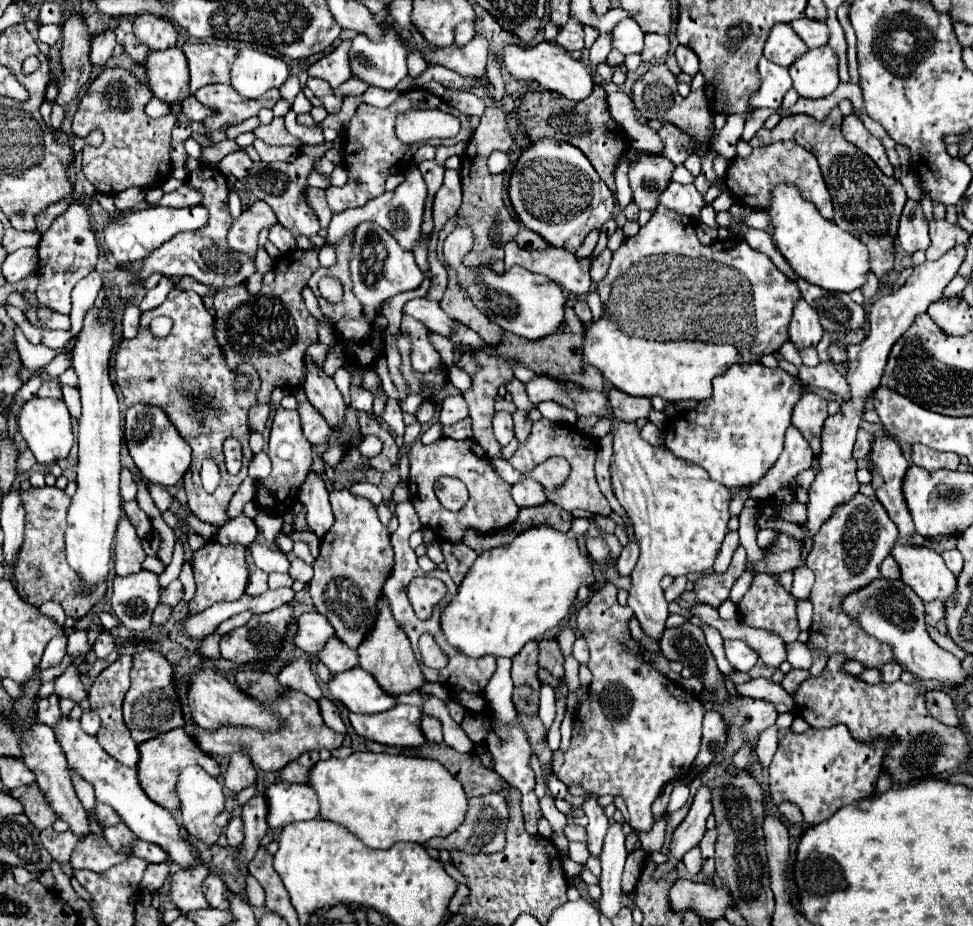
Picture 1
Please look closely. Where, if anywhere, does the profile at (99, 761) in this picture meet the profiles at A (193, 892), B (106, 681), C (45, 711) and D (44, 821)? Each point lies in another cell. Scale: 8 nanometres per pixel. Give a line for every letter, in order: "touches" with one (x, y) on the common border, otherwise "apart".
A: touches (192, 866)
B: touches (111, 755)
C: touches (57, 721)
D: apart

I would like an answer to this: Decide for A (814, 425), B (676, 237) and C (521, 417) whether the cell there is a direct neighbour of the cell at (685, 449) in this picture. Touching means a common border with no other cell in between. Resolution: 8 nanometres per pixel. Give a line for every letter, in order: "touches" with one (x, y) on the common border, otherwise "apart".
A: touches (793, 409)
B: touches (723, 373)
C: apart

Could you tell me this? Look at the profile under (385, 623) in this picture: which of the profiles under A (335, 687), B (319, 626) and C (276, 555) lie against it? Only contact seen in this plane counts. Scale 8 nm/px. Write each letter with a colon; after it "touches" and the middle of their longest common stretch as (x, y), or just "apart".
A: touches (377, 681)
B: apart
C: apart

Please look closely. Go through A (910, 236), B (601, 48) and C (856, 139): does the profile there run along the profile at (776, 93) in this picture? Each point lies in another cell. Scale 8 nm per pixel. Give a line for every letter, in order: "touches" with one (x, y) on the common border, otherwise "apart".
A: apart
B: apart
C: apart

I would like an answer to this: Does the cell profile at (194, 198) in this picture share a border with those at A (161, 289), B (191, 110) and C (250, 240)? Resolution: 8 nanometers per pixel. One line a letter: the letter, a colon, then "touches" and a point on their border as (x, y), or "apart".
A: apart
B: apart
C: apart

